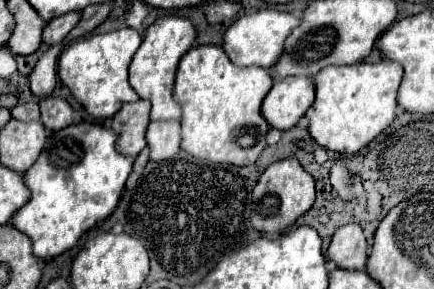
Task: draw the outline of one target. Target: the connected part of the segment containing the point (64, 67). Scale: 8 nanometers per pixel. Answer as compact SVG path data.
M131 27L77 39L59 57L59 79L65 87L69 87L73 97L87 109L89 115L101 119L113 117L121 105L139 101L139 95L127 81L127 69L141 43L143 37Z

